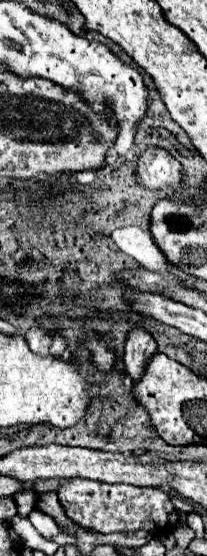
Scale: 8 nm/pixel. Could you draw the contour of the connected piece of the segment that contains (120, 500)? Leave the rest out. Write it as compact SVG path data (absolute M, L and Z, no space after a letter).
M68 479L58 487L56 493L68 519L98 533L146 529L154 537L160 537L168 533L168 513L174 511L168 493L156 487L152 489L152 487L134 487L134 485L110 485L88 479Z

